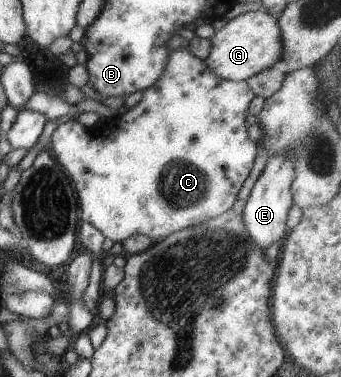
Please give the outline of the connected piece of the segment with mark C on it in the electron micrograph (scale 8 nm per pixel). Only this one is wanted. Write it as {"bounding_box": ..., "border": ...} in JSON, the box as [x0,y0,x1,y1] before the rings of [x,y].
{"bounding_box":[48,47,258,243],"border":[[[182,47],[178,51],[170,50],[167,53],[164,70],[161,71],[160,76],[152,83],[152,86],[143,91],[142,100],[132,109],[126,110],[120,117],[113,116],[108,119],[103,129],[86,128],[74,118],[56,127],[49,139],[48,149],[72,182],[81,208],[79,211],[80,222],[94,226],[104,239],[109,239],[113,243],[120,243],[132,235],[147,236],[153,241],[158,241],[160,237],[166,238],[182,229],[205,223],[225,213],[232,207],[240,187],[252,170],[253,160],[257,155],[258,145],[250,141],[246,125],[244,125],[247,106],[254,97],[255,94],[248,88],[245,80],[232,82],[215,77],[210,71],[207,71],[202,60],[193,57],[188,50]]]}

